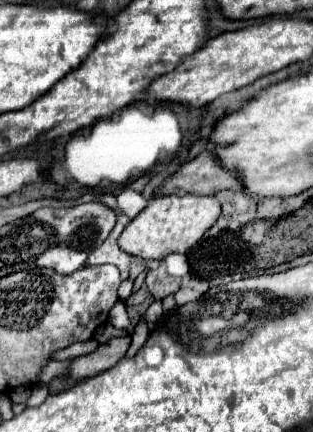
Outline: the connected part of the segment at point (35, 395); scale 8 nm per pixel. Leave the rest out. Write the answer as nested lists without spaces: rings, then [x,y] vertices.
[[[35,385],[32,388],[31,395],[27,400],[27,407],[36,407],[41,405],[49,395],[46,385]]]

